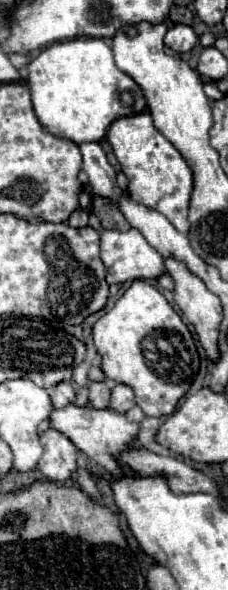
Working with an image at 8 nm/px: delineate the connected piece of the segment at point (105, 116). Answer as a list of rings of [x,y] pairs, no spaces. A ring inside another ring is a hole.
[[[74,38],[50,44],[28,64],[28,88],[34,114],[48,134],[76,144],[100,142],[118,118],[146,108],[140,86],[114,64],[112,48],[102,38]]]

